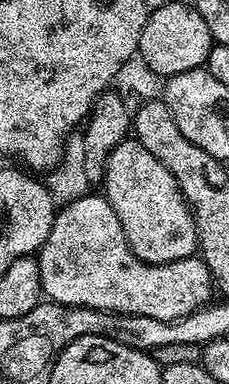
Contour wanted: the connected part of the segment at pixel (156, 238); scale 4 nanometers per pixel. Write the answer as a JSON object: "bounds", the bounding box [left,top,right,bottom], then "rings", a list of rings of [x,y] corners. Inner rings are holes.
{"bounds":[102,140,197,262],"rings":[[[125,140],[110,152],[108,163],[105,164],[102,193],[114,208],[130,248],[143,262],[177,262],[183,258],[191,258],[197,253],[196,218],[188,207],[188,201],[182,196],[166,164],[150,156],[150,152],[146,152],[140,142]]]}

